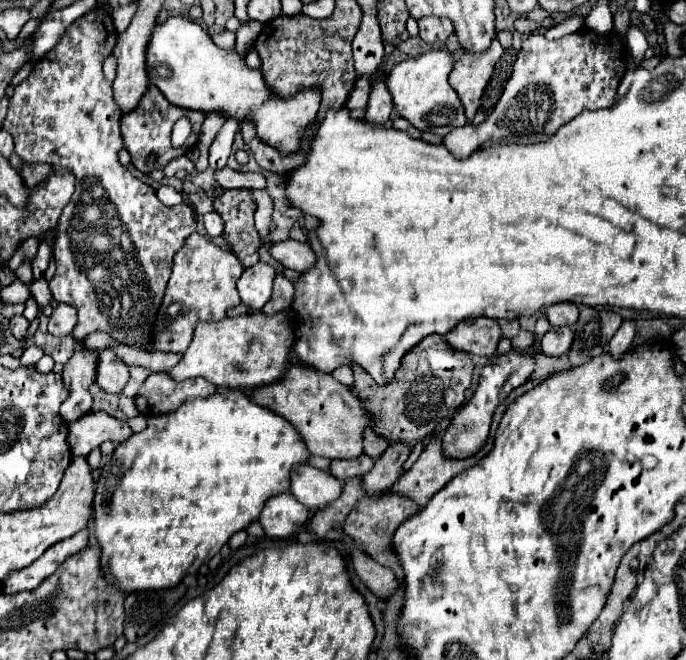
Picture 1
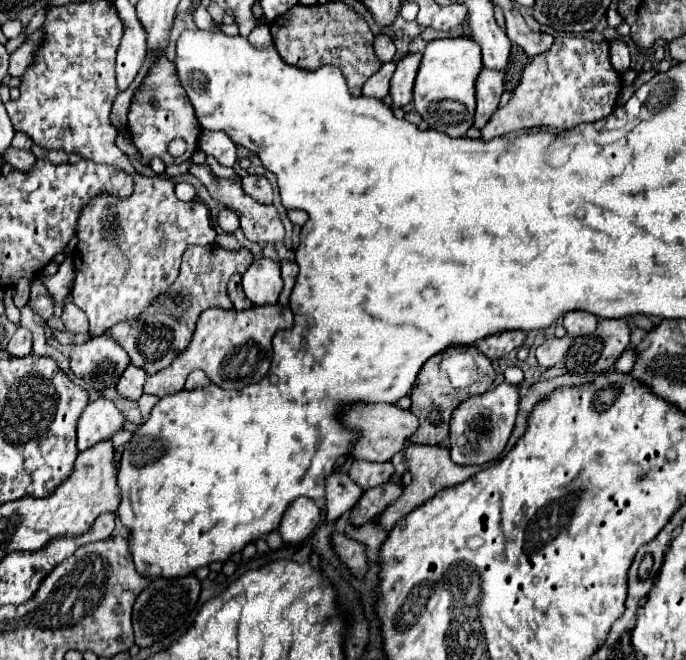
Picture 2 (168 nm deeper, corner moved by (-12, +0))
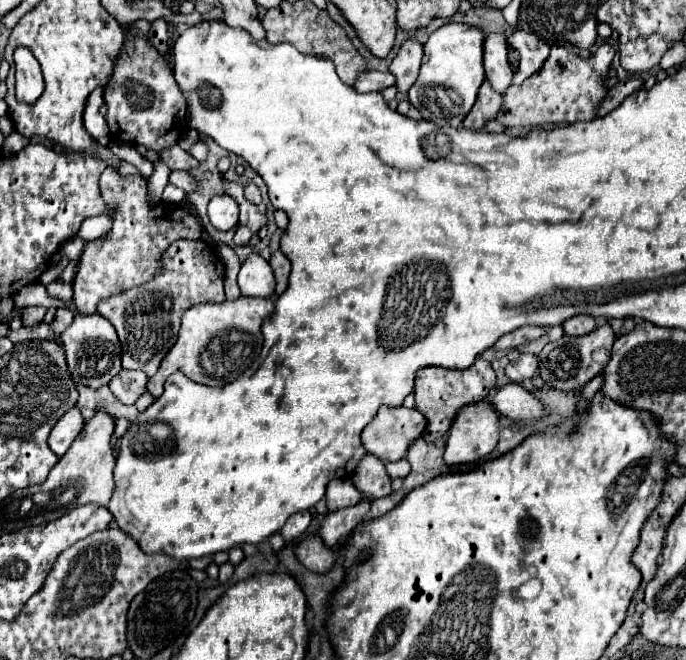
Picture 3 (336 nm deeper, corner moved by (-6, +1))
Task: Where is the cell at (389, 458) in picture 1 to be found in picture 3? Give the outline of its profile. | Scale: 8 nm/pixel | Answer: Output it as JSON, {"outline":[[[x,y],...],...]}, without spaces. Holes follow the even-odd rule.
{"outline":[[[360,500],[356,506],[330,512],[320,526],[320,538],[324,538],[326,546],[338,544],[338,540],[346,538],[364,520],[368,510],[370,510],[370,500]]]}

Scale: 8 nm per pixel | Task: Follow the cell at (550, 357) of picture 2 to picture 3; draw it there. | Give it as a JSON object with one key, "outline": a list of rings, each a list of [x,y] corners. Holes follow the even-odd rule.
{"outline":[[[520,354],[520,358],[516,362],[510,362],[506,366],[506,376],[512,380],[512,382],[522,382],[522,380],[528,380],[536,374],[538,370],[538,356],[534,354]]]}

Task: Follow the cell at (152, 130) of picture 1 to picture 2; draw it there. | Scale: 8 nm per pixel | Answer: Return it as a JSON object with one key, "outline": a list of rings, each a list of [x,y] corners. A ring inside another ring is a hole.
{"outline":[[[160,57],[146,73],[142,85],[138,87],[138,91],[132,97],[130,103],[130,111],[128,111],[128,129],[132,135],[134,145],[138,147],[138,151],[146,157],[152,159],[154,155],[158,155],[164,163],[184,163],[192,157],[192,153],[198,147],[198,137],[200,137],[200,125],[196,121],[194,115],[194,107],[188,101],[186,93],[182,91],[182,85],[176,77],[176,65],[172,61],[168,61],[166,57]],[[172,139],[184,139],[188,143],[188,149],[182,157],[174,159],[168,155],[166,147]]]}

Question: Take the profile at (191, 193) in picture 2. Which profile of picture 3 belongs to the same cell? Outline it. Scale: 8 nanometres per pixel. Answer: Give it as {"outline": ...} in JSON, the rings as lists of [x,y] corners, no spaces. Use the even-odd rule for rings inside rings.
{"outline":[[[168,184],[168,186],[164,188],[162,200],[166,200],[166,202],[172,202],[172,204],[180,204],[180,202],[184,200],[184,196],[186,196],[186,192],[184,192],[184,190],[180,190],[180,188],[176,188],[176,186]]]}

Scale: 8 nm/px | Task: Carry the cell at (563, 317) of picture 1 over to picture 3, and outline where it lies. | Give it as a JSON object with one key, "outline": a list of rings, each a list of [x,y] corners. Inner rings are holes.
{"outline":[[[572,316],[562,326],[564,326],[564,332],[568,336],[582,336],[582,334],[588,334],[596,328],[596,318],[592,318],[592,316]]]}

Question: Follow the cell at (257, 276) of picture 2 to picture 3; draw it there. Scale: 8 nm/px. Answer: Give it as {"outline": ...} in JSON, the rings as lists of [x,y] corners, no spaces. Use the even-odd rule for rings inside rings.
{"outline":[[[252,252],[240,268],[238,286],[242,296],[262,296],[262,298],[272,296],[276,280],[270,264],[260,254]]]}

